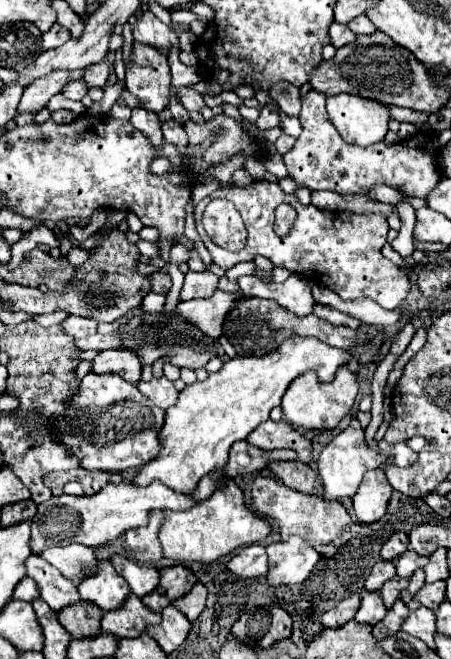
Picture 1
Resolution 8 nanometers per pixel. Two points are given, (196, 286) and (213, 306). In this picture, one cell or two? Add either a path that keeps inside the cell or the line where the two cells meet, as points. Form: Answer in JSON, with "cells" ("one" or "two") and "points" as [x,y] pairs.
{"cells":"two","points":[[180,302],[189,301],[190,299],[195,298],[211,297],[214,294],[214,291],[217,291],[218,289]]}

